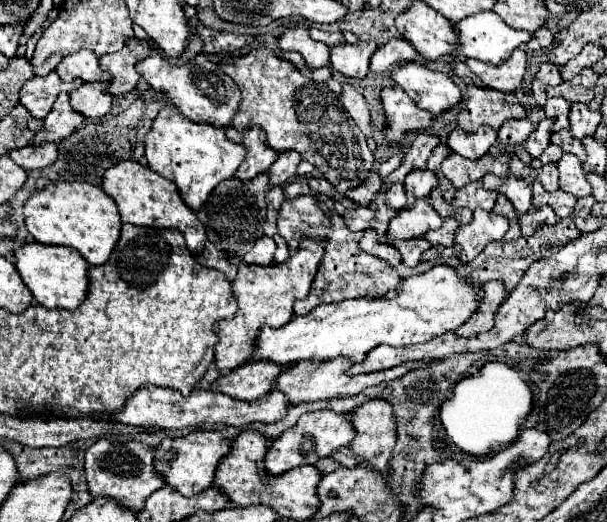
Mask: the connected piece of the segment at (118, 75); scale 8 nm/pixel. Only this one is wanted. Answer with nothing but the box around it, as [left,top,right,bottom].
[101,39,151,95]

